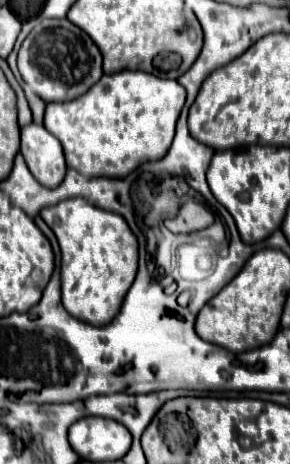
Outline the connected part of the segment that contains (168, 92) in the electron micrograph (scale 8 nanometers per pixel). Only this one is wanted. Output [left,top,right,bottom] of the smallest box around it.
[44,70,186,178]

